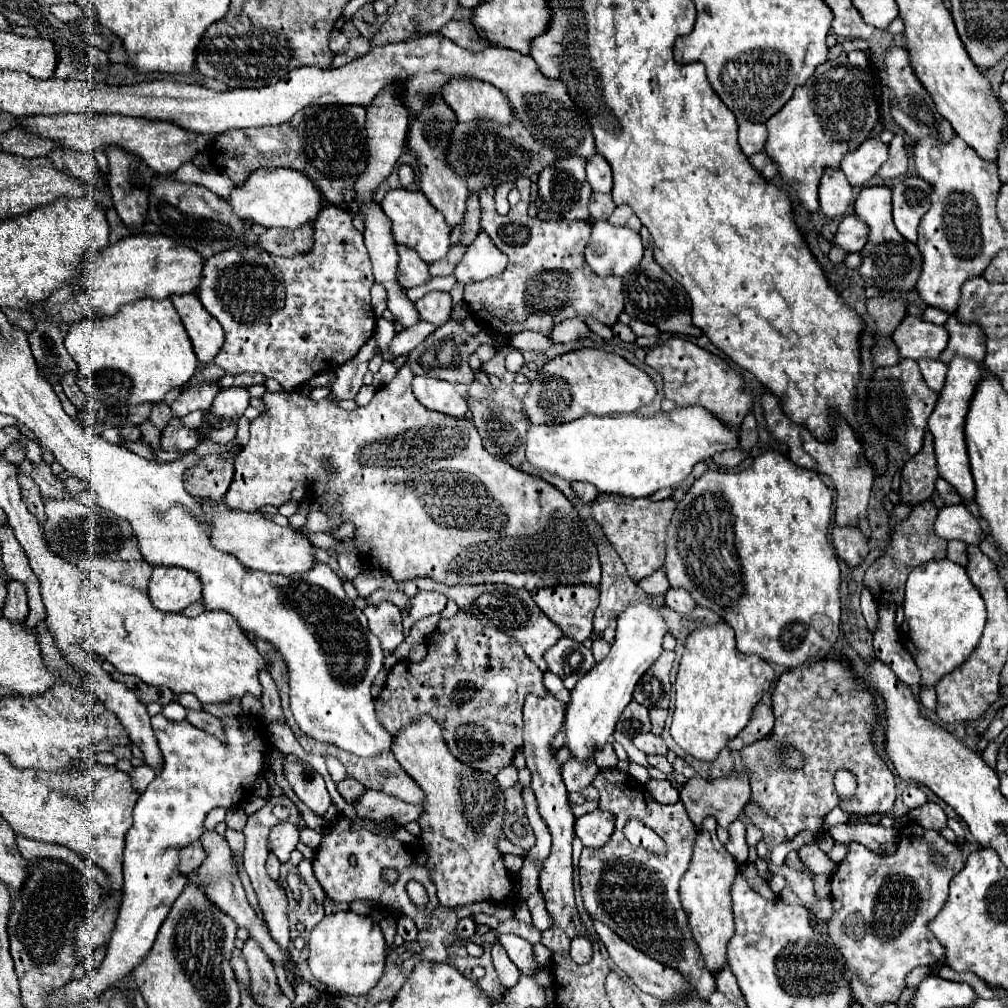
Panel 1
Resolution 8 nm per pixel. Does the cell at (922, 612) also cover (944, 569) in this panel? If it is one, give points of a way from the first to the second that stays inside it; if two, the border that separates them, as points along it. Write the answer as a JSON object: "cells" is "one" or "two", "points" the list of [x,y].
{"cells":"one","points":[[936,591]]}

